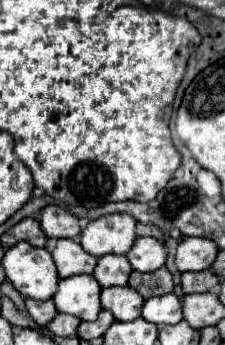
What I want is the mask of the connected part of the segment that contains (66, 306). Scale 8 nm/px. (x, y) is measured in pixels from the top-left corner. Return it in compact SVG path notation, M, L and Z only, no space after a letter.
M70 276L58 282L58 290L52 300L58 312L92 322L100 312L100 290L102 288L92 276Z

